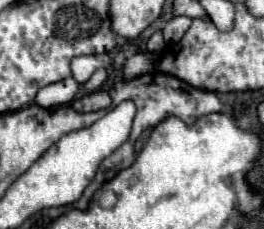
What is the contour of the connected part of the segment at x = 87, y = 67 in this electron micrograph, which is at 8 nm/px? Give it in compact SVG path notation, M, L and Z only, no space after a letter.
M87 55L87 57L75 57L71 61L71 73L73 73L73 79L83 85L89 81L89 77L101 69L101 67L109 67L111 65L111 59L109 55Z

